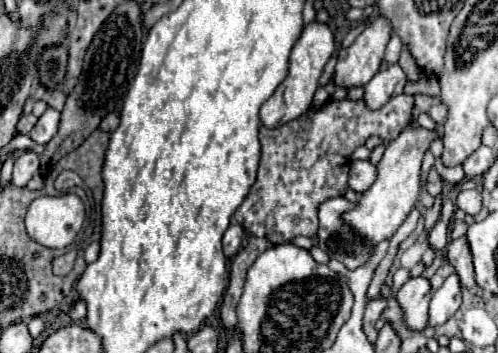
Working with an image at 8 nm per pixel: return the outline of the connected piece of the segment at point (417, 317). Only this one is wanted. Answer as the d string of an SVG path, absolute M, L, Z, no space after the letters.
M410 278L396 294L396 300L404 312L406 328L412 332L422 332L428 324L428 302L432 298L430 282L426 278Z

